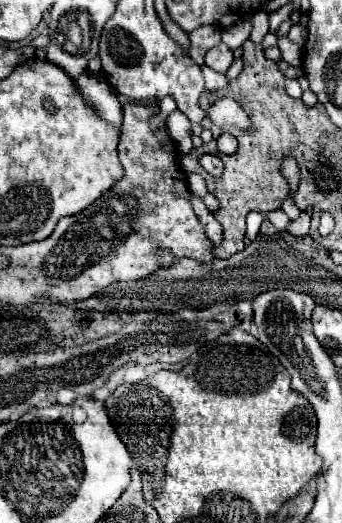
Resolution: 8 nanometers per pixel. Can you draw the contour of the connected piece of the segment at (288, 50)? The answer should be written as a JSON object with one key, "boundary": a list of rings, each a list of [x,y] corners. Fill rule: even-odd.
{"boundary":[[[278,36],[278,48],[282,52],[282,60],[292,64],[292,66],[300,66],[302,64],[302,46],[294,44],[288,40],[288,36]]]}

